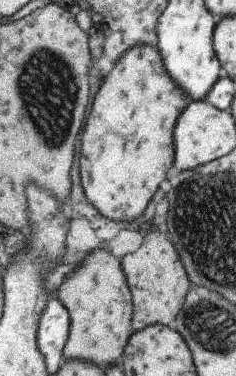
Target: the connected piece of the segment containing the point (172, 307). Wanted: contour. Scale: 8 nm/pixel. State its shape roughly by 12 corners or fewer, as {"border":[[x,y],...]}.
{"border":[[163,233],[123,257],[133,332],[173,326],[189,279]]}

